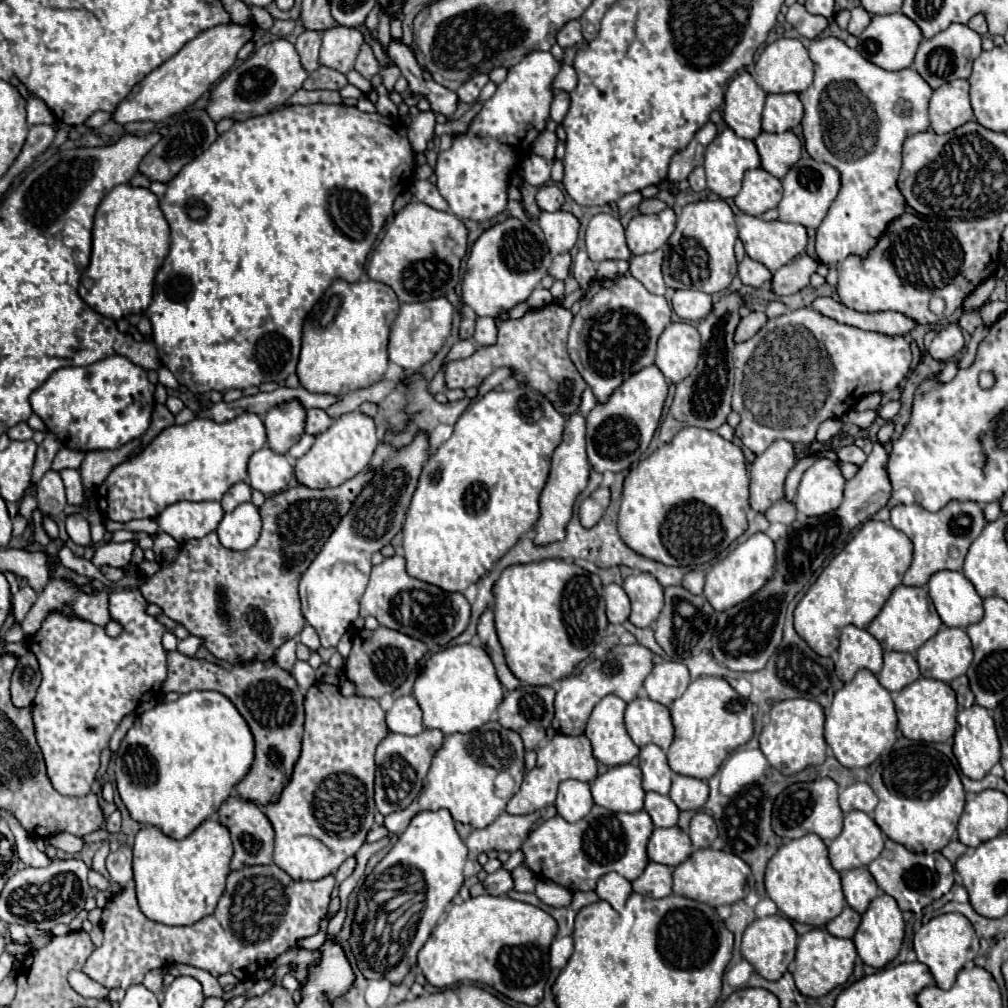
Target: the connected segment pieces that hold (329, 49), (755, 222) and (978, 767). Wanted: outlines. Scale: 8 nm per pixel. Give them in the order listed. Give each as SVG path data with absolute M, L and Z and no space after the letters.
M336 26L322 34L322 48L320 48L320 64L334 68L342 74L348 74L354 68L354 60L358 48L364 42L364 34L360 28Z
M738 214L736 216L736 226L738 226L738 236L744 244L744 250L746 254L764 264L770 272L776 272L780 266L788 264L790 260L794 260L796 256L804 254L806 250L806 242L808 242L808 234L806 234L806 228L800 226L800 224L786 224L786 222L766 222L762 218L756 218L756 216L748 216L748 214Z
M974 704L972 708L966 708L958 714L958 728L954 734L952 750L962 774L972 780L982 780L990 772L990 768L1000 762L1000 742L996 736L994 720L986 708Z

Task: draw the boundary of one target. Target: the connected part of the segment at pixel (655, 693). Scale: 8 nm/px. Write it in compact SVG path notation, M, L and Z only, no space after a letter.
M664 660L662 664L654 666L654 670L644 680L644 690L650 700L670 706L690 684L688 668L674 660Z

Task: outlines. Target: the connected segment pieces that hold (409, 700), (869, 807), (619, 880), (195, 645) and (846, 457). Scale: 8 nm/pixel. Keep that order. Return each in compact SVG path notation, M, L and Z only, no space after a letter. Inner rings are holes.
M414 696L396 698L394 706L386 712L386 724L390 732L418 736L424 730L424 726L422 726L422 712Z
M858 782L858 784L852 784L844 790L840 790L840 810L844 814L852 812L852 810L872 814L876 804L878 804L878 798L866 782Z
M610 872L598 880L596 894L600 900L606 900L616 912L620 912L624 908L624 902L632 894L632 884L616 872Z
M188 636L186 640L180 640L180 642L178 642L178 650L180 650L182 654L186 654L186 656L194 656L196 650L198 650L202 644L204 644L202 638L198 638L198 636Z
M854 444L842 446L842 448L838 450L838 460L840 460L840 462L852 462L852 464L858 464L858 466L860 466L860 464L866 460L866 452L864 452L862 448L854 446Z

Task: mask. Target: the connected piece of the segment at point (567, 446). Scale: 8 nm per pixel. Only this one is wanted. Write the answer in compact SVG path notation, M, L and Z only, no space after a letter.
M580 414L570 416L568 422L566 422L566 428L564 428L562 444L554 450L554 456L552 456L552 470L550 470L548 482L546 482L542 494L540 494L540 516L538 516L538 522L534 524L536 534L534 534L534 540L532 540L536 546L552 544L552 542L558 542L566 536L566 526L572 518L574 502L576 502L578 494L588 484L590 464L588 464L586 446L584 446L584 432L586 432L584 418Z

